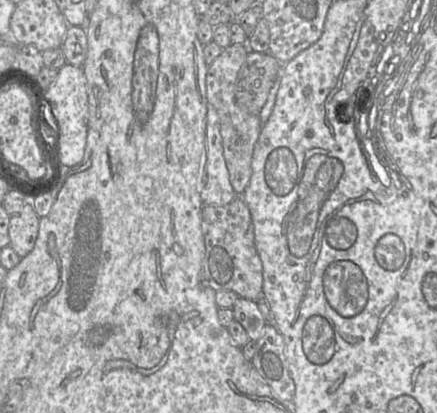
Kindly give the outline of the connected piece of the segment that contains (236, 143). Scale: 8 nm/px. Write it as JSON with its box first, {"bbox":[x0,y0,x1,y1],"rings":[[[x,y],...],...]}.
{"bbox":[206,44,263,196],"rings":[[[247,44],[234,45],[222,50],[209,65],[206,74],[206,94],[209,107],[216,109],[220,119],[223,154],[231,185],[238,196],[243,195],[252,174],[252,156],[263,127],[259,115],[244,111],[236,102],[235,85],[238,73],[249,52]]]}

